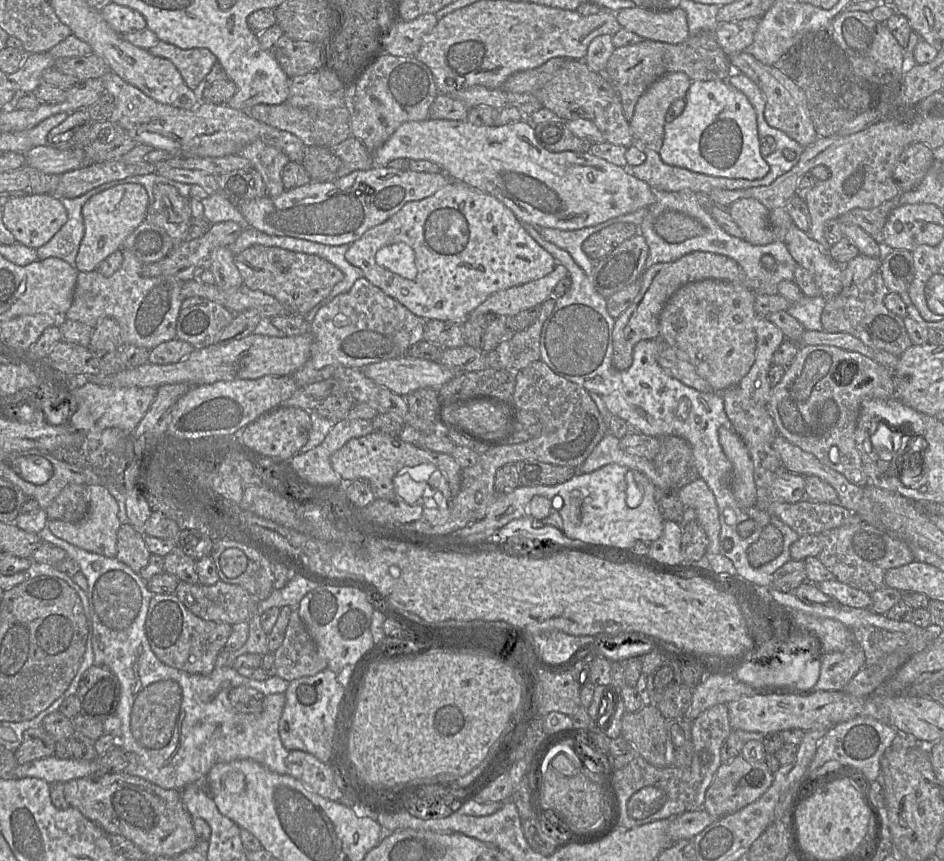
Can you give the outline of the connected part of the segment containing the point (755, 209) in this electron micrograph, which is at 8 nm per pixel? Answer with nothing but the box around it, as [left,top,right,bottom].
[727,198,775,245]

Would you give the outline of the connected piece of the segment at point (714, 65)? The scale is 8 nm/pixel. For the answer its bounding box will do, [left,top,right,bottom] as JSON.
[603,31,734,121]

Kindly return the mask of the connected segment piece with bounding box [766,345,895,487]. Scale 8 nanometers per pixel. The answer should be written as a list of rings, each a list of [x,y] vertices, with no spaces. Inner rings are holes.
[[[802,345],[793,362],[786,368],[781,381],[772,388],[766,407],[775,422],[778,434],[813,454],[823,464],[842,474],[849,482],[865,487],[870,481],[855,443],[861,405],[871,399],[891,398],[895,398],[893,370],[858,352],[830,345]],[[866,384],[872,384],[872,394],[864,394],[863,385]]]

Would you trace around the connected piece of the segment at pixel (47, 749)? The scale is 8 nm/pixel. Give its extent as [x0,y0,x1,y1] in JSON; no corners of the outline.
[14,725,56,765]

